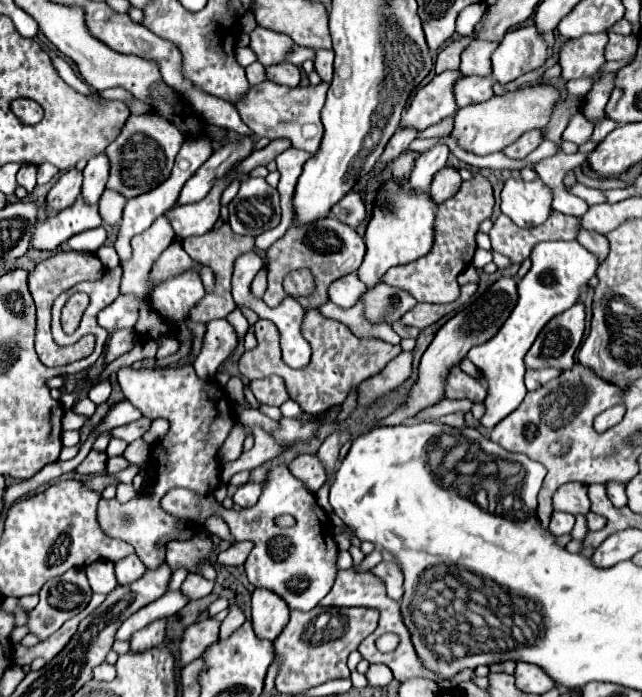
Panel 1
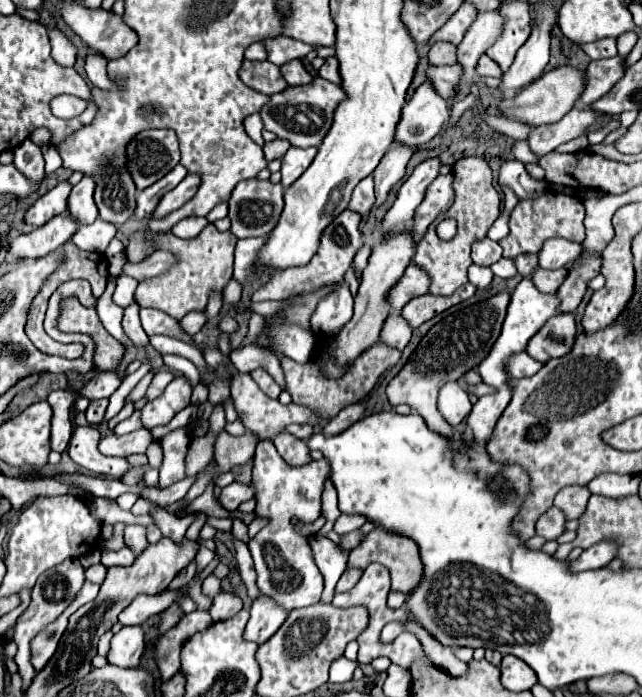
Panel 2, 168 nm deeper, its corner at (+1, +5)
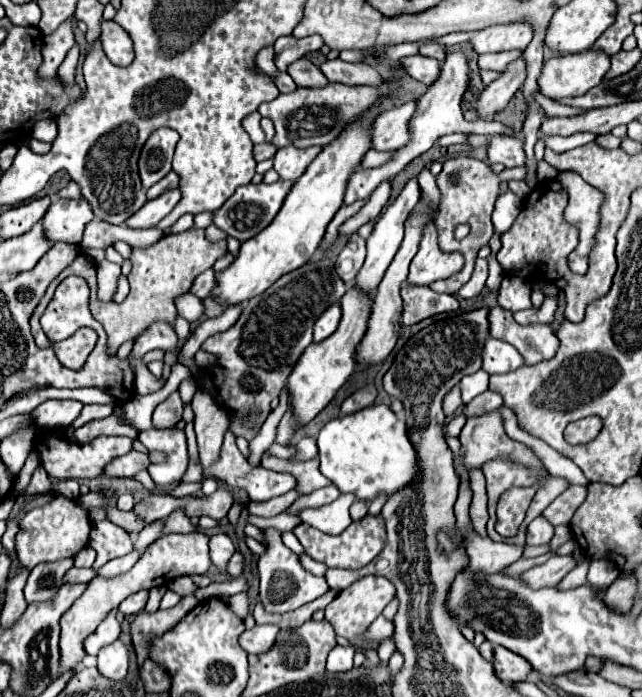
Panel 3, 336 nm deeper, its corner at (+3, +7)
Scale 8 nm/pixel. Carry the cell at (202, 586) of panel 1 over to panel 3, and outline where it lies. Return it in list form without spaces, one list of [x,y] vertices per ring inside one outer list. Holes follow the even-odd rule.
[[[235,551],[235,555],[229,559],[229,563],[227,563],[227,573],[231,575],[231,577],[239,577],[241,575],[241,569],[243,569],[243,557],[241,557],[241,553],[239,551]]]

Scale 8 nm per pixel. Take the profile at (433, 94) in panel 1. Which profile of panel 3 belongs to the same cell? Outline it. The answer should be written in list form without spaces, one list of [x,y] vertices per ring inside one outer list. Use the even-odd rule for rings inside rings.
[[[409,101],[401,107],[387,109],[373,121],[373,149],[387,151],[387,149],[401,149],[411,141],[409,133],[409,119],[417,109],[417,101]]]

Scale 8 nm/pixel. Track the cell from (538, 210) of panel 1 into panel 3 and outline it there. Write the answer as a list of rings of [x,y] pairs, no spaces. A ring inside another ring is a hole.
[[[495,135],[489,143],[489,163],[503,163],[505,167],[523,167],[527,161],[523,141],[517,137]]]

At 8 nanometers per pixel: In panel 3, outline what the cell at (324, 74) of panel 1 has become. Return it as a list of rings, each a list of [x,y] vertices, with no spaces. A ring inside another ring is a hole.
[[[333,59],[325,61],[321,71],[329,81],[345,85],[377,85],[377,69],[365,63],[345,63],[341,59]]]

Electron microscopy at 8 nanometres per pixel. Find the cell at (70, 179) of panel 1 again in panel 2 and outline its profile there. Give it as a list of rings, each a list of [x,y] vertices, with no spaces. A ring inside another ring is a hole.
[[[67,181],[53,187],[49,193],[45,193],[41,199],[37,199],[25,211],[25,223],[33,225],[33,227],[39,227],[39,225],[45,225],[51,217],[65,213],[67,211],[69,191],[71,191],[71,185]]]

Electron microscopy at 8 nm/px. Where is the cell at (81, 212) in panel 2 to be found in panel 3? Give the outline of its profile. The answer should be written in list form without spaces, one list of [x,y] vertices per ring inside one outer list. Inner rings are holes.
[[[85,197],[79,199],[59,199],[55,201],[43,217],[45,235],[57,243],[65,241],[79,245],[85,225],[93,219],[93,211]]]

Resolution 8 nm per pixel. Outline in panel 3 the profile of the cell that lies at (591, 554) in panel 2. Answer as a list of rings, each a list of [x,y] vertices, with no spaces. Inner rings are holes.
[[[553,555],[547,563],[525,571],[521,577],[525,577],[525,583],[529,587],[555,587],[575,565],[577,561],[573,559],[573,555]]]

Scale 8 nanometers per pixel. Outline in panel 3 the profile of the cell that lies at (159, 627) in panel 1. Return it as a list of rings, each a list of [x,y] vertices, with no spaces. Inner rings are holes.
[[[117,639],[113,641],[111,645],[105,645],[101,651],[99,651],[99,665],[97,669],[109,677],[109,679],[125,679],[127,675],[127,667],[129,667],[129,651],[127,651],[127,645]]]

